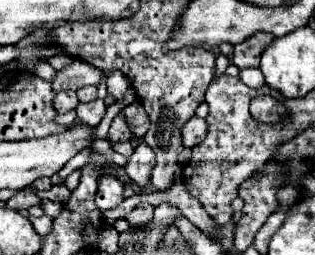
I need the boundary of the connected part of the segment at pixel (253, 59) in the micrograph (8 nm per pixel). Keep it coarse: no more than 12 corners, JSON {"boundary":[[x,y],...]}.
{"boundary":[[259,32],[235,46],[239,70],[259,68],[263,50],[275,40]]}

